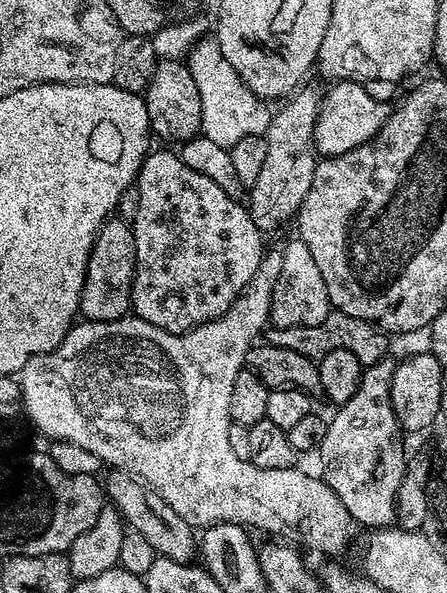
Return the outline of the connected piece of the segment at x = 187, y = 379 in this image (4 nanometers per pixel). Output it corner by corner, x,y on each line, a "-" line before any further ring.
269,249
265,253
264,259
258,264
258,272
254,272
254,276
248,281
246,288
236,297
234,304
230,304
228,311
212,322
195,326
193,330
187,330
185,334
171,334
162,328
154,328
154,324
146,324
146,320
135,316
125,316
113,322
84,320
73,325
58,348
54,348
48,354
34,356
21,368
18,381
23,417
27,421
29,418
33,428
41,430
48,437
48,440
69,442
78,448
86,448
86,452
98,456
105,467
112,470
123,470
125,474
140,479
155,494
162,496
162,500
166,500
166,504
170,504
170,508
174,508
174,512
178,512
178,516
182,516
182,520
186,520
186,524
190,524
193,528
213,526
215,522
236,522
239,526
251,528
253,531
255,531
254,529
265,530
268,536
275,536
285,543
295,544
300,548
309,546
310,549
317,550
320,554
328,554
324,556
336,556
332,554
347,548
348,541
352,538
354,523
350,512
346,512
346,508
340,503
338,496
334,496
334,492
324,483
323,478
315,473
312,473
313,475
307,474
306,471
300,470
301,468
290,470
286,468
278,468
277,470
258,468
248,459
234,456
234,451
230,448
228,436
230,392
234,392
234,380
238,380
238,372
245,369
246,352
254,345
254,340
259,339
265,333
266,327
269,325
272,317
274,284
278,284
278,275
282,272
283,256
283,249

